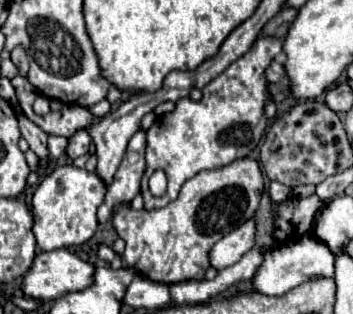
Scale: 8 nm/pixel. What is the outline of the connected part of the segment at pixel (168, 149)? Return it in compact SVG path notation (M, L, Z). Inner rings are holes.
M260 36L248 54L238 58L218 78L202 88L202 98L198 102L180 98L170 114L154 120L146 130L146 170L140 182L146 210L164 208L168 202L176 200L180 186L188 178L202 170L214 170L234 162L236 158L244 158L258 146L266 128L264 104L270 100L264 70L280 48L282 40ZM158 168L162 168L168 178L168 192L162 198L154 198L148 190L148 178Z

